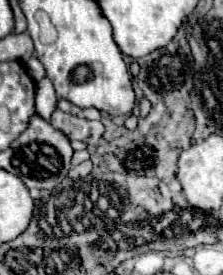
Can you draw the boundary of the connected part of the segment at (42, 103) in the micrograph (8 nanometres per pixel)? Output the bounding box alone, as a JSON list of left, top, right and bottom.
[35,78,55,122]

